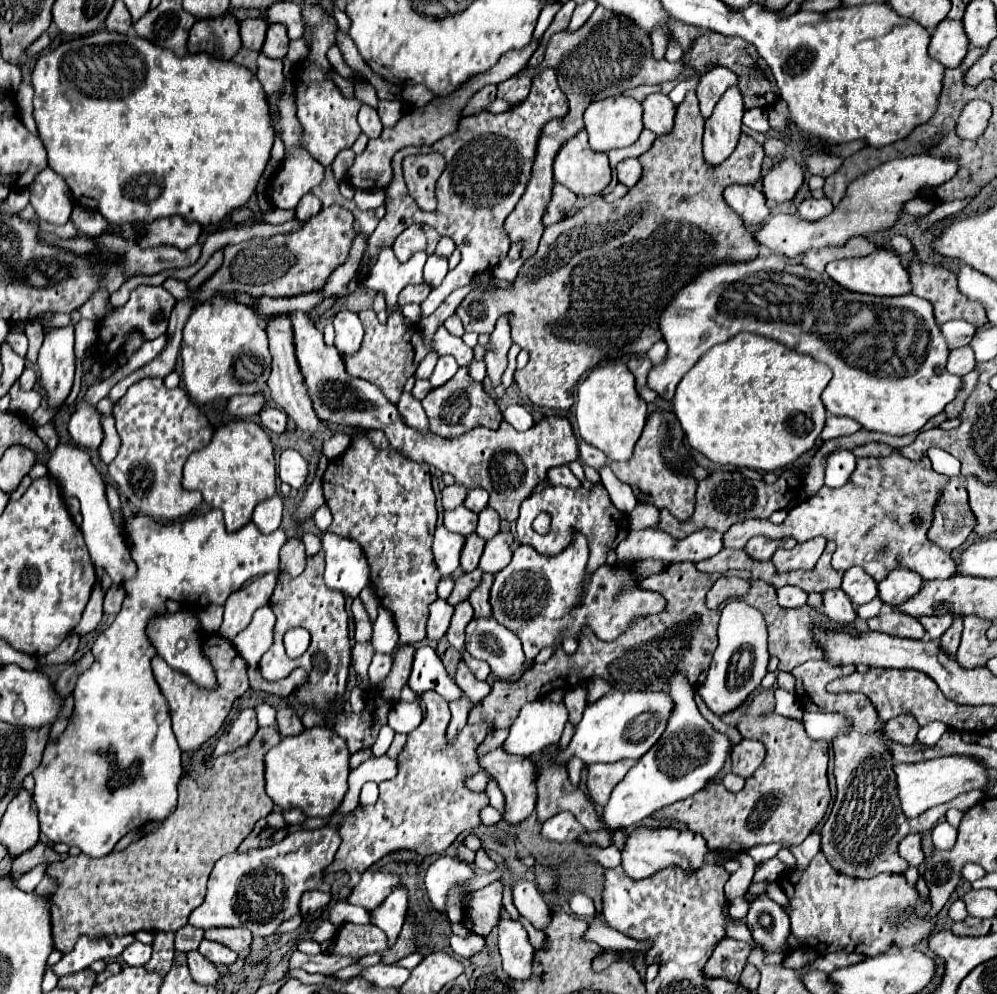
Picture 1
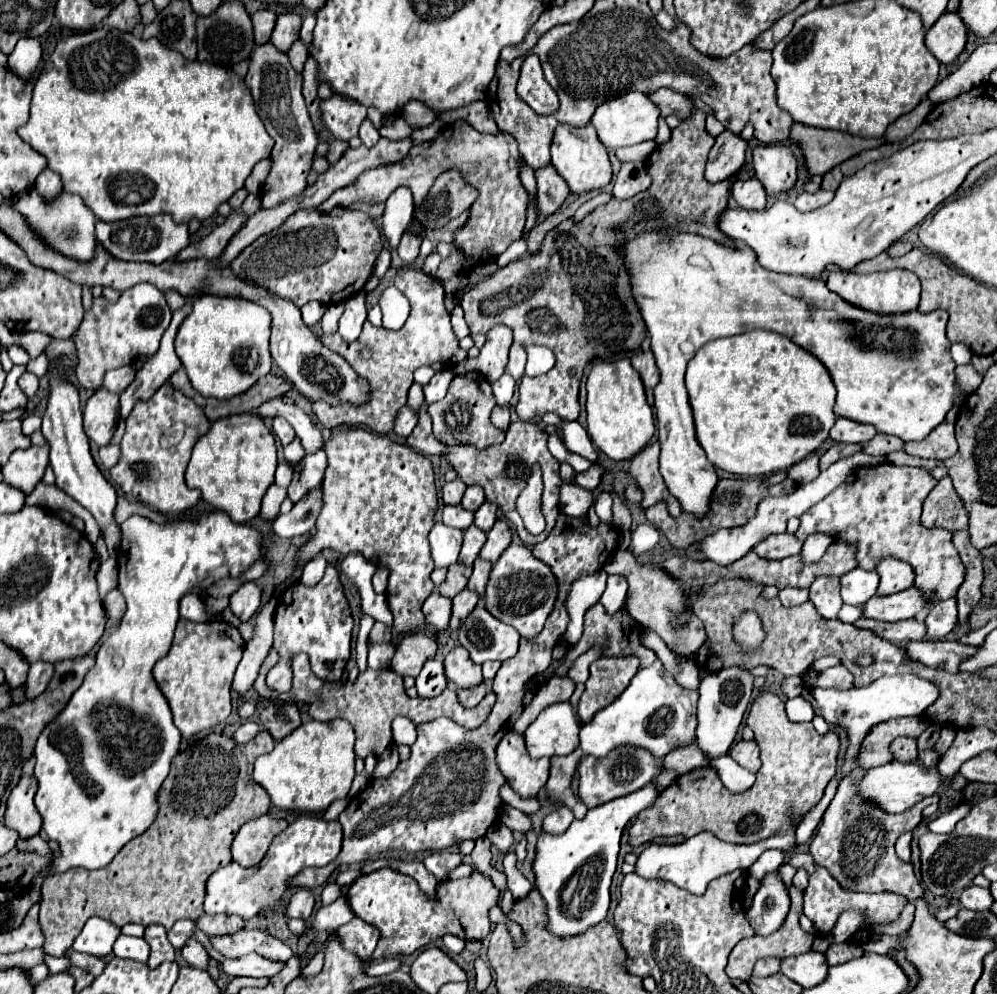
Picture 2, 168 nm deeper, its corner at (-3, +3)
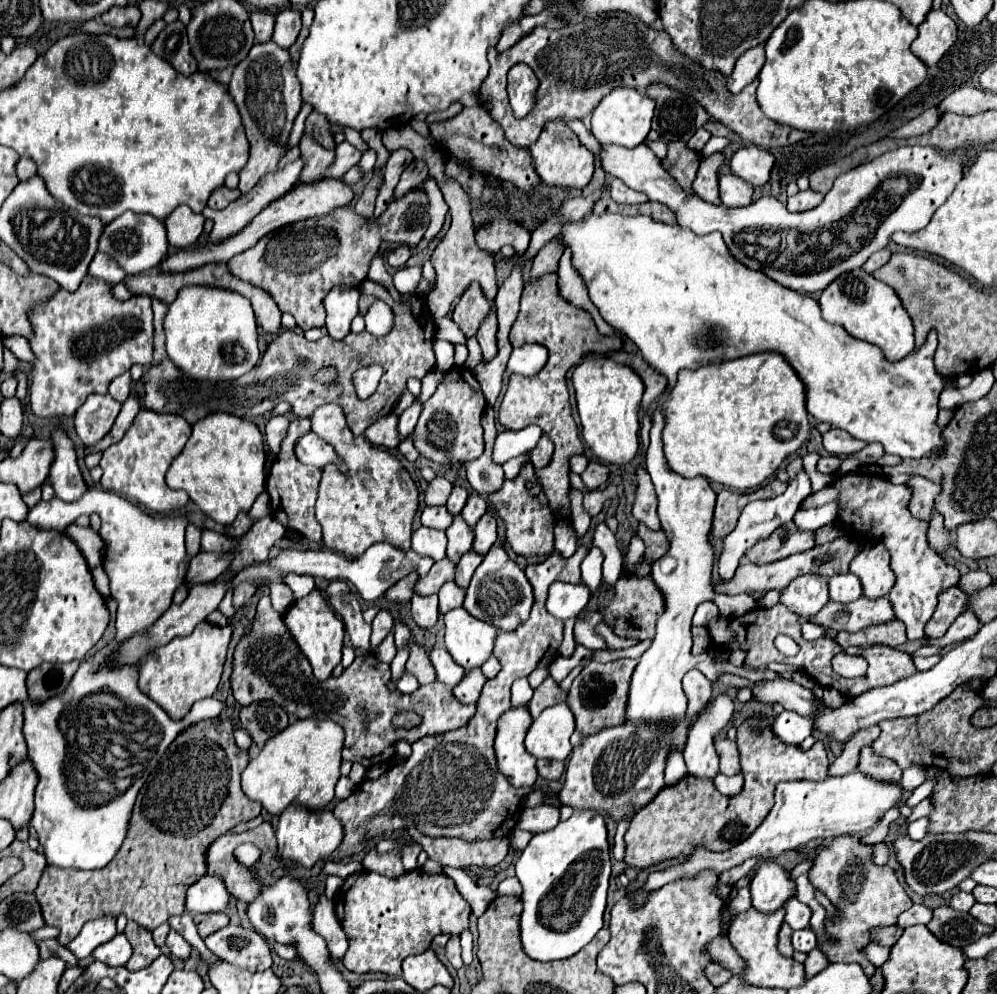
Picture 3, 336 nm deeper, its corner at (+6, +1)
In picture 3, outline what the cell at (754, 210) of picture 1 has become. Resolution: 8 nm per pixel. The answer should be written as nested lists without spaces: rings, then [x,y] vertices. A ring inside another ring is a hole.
[[[720,175],[720,201],[726,207],[744,207],[752,203],[752,185],[736,175]]]

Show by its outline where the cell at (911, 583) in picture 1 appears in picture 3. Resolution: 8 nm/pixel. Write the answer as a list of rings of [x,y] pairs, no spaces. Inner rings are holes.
[[[868,543],[850,563],[850,573],[862,581],[868,599],[880,599],[894,587],[896,575],[890,571],[890,555],[882,543]]]

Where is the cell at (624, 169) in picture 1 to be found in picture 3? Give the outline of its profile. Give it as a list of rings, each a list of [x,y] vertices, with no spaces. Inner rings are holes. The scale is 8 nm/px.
[[[612,179],[612,183],[610,183],[610,197],[616,203],[630,203],[630,205],[632,203],[644,203],[644,201],[648,201],[648,197],[644,193],[630,189],[620,179]]]

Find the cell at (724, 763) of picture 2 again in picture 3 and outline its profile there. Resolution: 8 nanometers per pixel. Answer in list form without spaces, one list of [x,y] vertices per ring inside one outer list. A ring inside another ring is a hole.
[[[718,773],[716,779],[714,779],[714,785],[716,785],[716,789],[718,789],[722,795],[738,795],[738,793],[742,791],[744,779],[742,779],[742,775],[726,777],[726,775]]]

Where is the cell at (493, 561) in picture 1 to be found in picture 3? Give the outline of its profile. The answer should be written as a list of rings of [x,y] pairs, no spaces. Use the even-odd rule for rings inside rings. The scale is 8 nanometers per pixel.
[[[486,513],[480,519],[480,523],[476,523],[474,535],[476,535],[476,539],[474,539],[472,551],[478,553],[478,555],[486,555],[488,549],[496,543],[496,517]]]

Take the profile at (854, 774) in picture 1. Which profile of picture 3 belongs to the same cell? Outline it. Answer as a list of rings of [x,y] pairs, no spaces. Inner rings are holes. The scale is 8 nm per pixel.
[[[838,835],[828,841],[826,847],[820,847],[812,859],[812,867],[808,871],[810,883],[826,893],[826,897],[840,909],[840,917],[834,921],[826,921],[826,933],[836,937],[834,945],[820,945],[820,949],[828,955],[828,961],[856,961],[868,971],[872,977],[874,965],[868,963],[860,955],[860,947],[870,943],[870,929],[876,925],[892,925],[896,917],[912,907],[912,899],[906,889],[900,885],[896,871],[888,865],[876,865],[872,861],[874,845],[862,843],[856,835]]]

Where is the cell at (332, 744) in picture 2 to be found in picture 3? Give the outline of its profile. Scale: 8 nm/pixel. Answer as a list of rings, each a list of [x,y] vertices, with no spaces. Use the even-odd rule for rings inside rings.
[[[302,719],[292,725],[288,725],[284,731],[268,739],[264,749],[258,753],[258,757],[250,759],[248,767],[242,773],[242,791],[254,799],[260,801],[262,807],[270,815],[280,815],[290,805],[300,805],[310,811],[324,809],[334,799],[334,787],[340,779],[340,753],[344,747],[344,727],[330,721],[330,719]]]

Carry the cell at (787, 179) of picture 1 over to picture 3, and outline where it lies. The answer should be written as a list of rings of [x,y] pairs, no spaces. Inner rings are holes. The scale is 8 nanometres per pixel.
[[[754,145],[740,147],[730,159],[730,167],[736,177],[758,187],[770,179],[770,173],[774,169],[774,155]]]

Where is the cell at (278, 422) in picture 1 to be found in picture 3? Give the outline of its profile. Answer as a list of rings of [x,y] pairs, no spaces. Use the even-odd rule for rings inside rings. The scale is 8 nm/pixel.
[[[276,415],[276,417],[268,419],[268,423],[266,423],[266,443],[268,443],[272,455],[280,453],[280,445],[284,441],[286,431],[288,431],[288,423],[290,423],[290,419],[286,415]]]

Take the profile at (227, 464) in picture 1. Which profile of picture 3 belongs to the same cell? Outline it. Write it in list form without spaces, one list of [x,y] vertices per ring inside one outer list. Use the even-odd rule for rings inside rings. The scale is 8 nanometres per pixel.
[[[214,413],[192,427],[192,435],[166,473],[170,489],[182,489],[216,523],[230,525],[238,513],[250,511],[256,497],[266,491],[266,453],[258,427],[228,413]]]

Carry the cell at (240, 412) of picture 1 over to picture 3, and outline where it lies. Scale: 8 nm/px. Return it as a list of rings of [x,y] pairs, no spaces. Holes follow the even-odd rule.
[[[308,431],[298,439],[294,445],[296,457],[304,465],[314,465],[314,467],[324,467],[326,463],[334,461],[336,463],[336,453],[328,443],[324,443],[314,431]]]

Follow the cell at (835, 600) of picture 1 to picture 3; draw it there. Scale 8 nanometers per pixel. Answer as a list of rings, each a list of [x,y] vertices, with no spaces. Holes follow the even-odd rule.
[[[814,573],[802,575],[782,591],[780,601],[802,619],[808,619],[830,601],[828,579]]]

